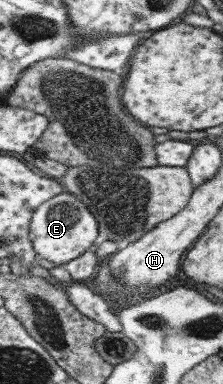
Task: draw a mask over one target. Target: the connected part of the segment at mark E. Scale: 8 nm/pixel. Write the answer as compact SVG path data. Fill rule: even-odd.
M64 190L39 204L29 218L28 232L33 251L48 262L65 265L100 240L99 223L84 204Z

